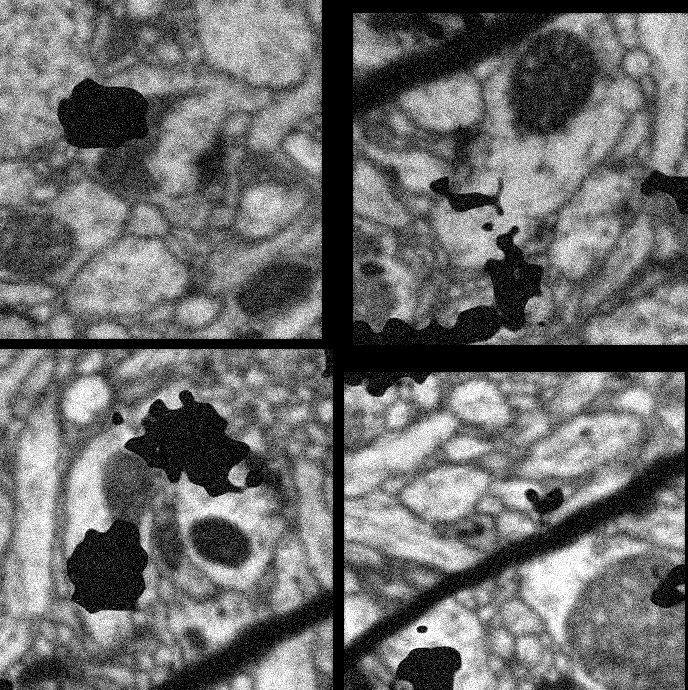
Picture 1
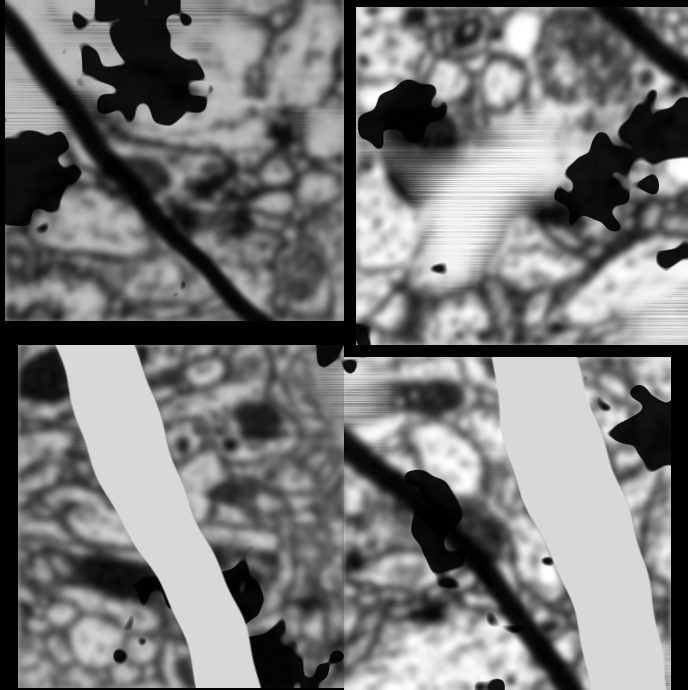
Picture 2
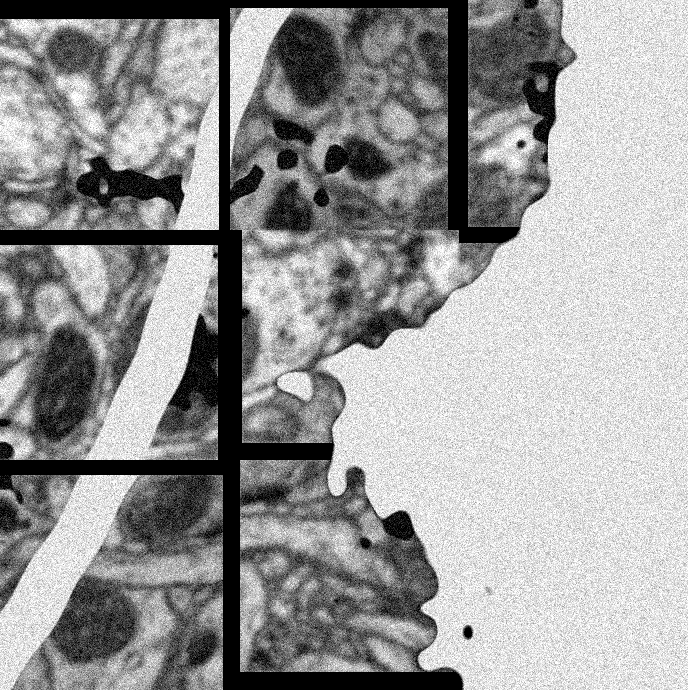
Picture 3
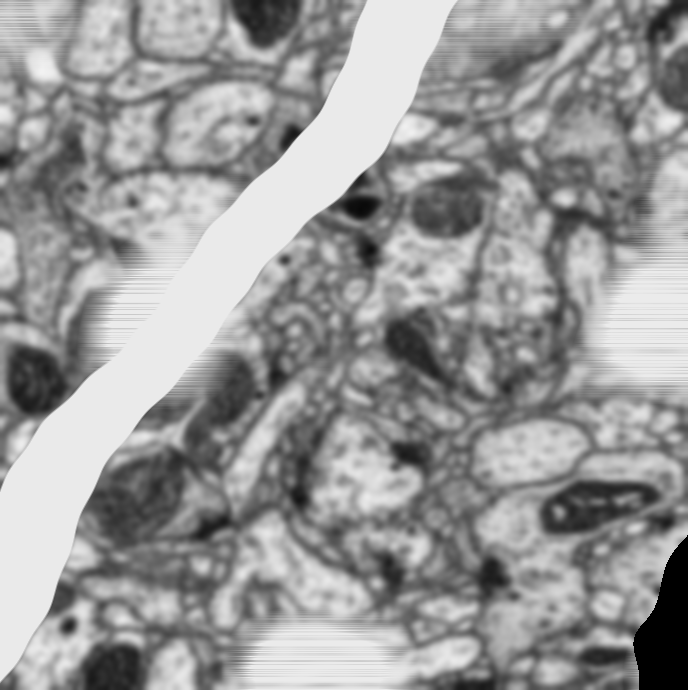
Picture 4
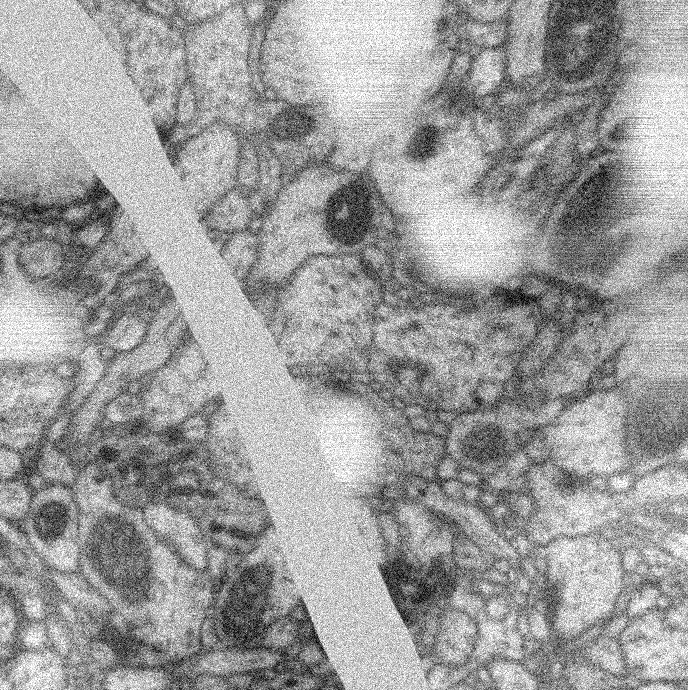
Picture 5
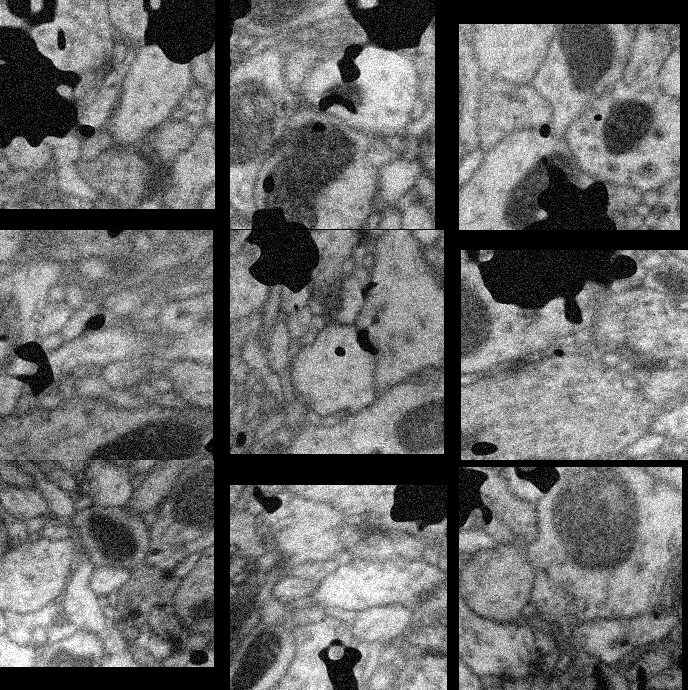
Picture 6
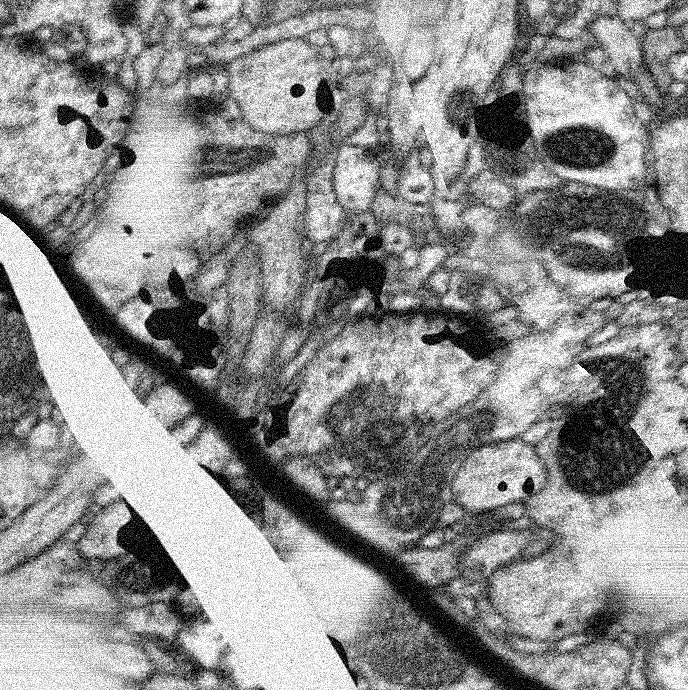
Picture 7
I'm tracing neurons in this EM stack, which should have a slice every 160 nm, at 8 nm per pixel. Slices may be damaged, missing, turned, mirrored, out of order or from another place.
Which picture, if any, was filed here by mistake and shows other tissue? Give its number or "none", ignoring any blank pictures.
2

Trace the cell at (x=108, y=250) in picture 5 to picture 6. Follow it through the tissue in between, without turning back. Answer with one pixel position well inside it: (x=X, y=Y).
(x=163, y=70)

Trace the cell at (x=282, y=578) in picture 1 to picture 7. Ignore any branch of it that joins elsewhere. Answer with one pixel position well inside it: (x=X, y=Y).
(x=687, y=192)

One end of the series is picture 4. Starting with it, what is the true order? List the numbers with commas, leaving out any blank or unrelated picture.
4, 3, 6, 5, 7, 1

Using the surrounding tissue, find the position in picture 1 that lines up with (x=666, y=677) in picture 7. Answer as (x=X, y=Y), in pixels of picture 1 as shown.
(x=563, y=326)

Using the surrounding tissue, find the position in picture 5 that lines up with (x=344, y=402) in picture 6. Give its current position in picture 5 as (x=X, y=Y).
(x=615, y=465)

